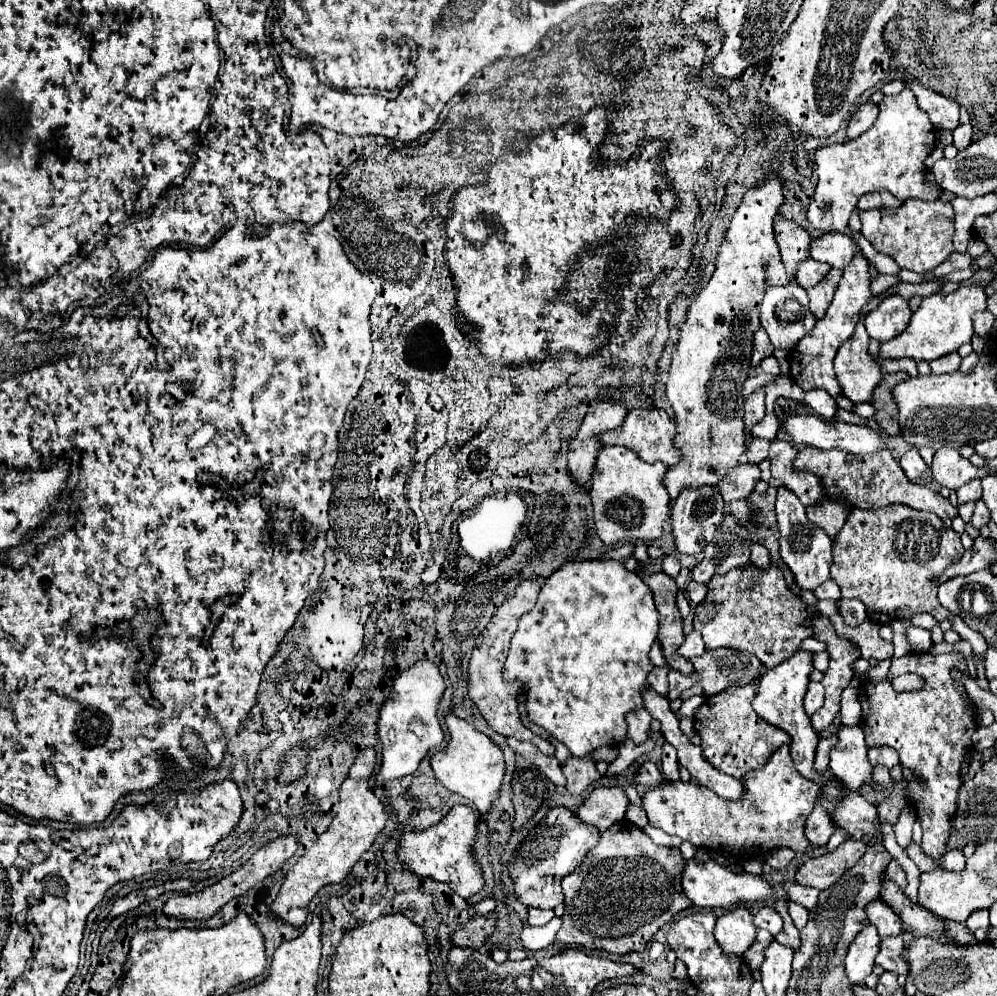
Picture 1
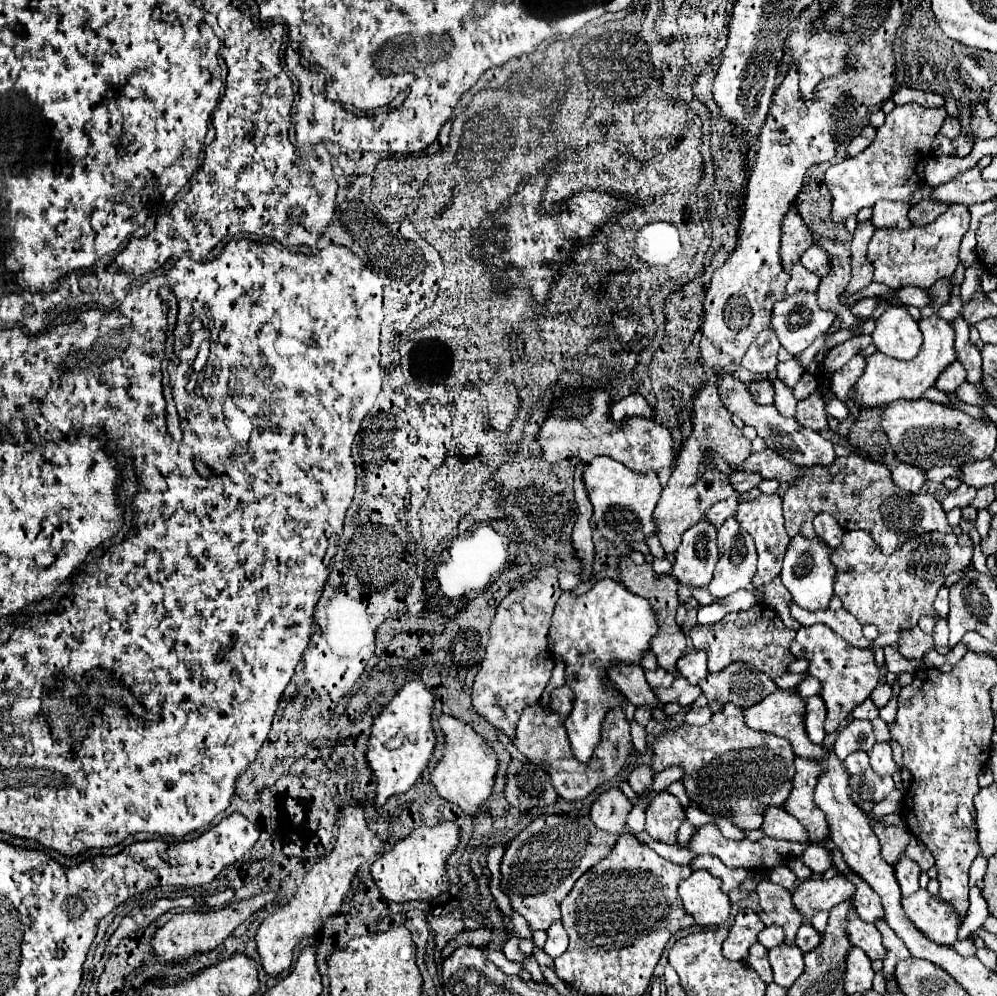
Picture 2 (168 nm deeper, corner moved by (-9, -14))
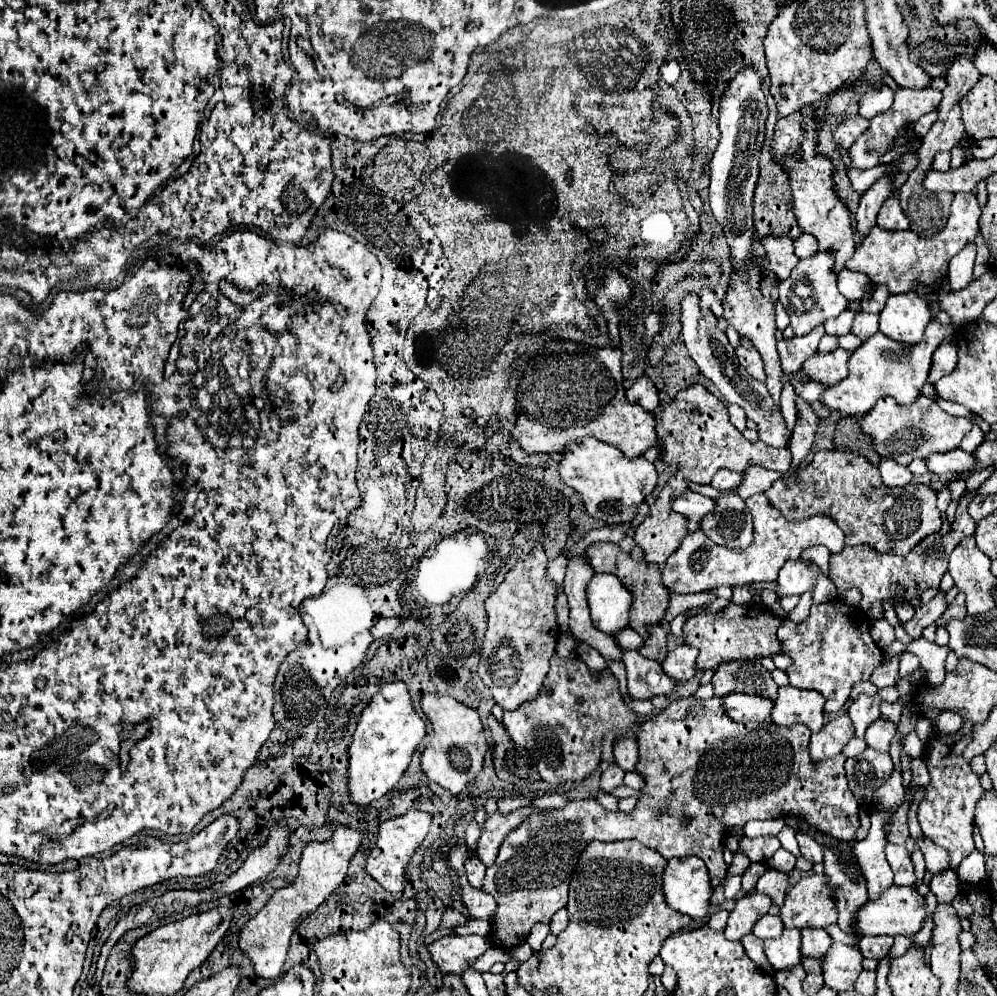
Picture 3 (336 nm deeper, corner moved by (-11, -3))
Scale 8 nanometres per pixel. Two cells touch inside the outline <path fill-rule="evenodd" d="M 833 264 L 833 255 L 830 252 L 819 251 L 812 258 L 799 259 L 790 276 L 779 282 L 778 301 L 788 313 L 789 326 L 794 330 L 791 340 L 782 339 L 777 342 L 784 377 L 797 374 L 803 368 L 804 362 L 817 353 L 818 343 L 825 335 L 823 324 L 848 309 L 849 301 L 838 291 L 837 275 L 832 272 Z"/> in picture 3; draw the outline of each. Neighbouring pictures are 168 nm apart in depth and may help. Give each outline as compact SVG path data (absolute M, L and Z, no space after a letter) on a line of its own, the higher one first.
M819 251L812 258L799 259L790 276L779 282L778 301L788 313L789 326L792 326L795 336L807 336L815 326L837 318L848 309L849 301L838 291L837 275L832 272L833 264L833 255L830 252Z
M824 325L815 326L807 336L793 336L791 340L782 339L777 342L777 351L784 377L797 374L804 362L817 353L818 343L825 335Z

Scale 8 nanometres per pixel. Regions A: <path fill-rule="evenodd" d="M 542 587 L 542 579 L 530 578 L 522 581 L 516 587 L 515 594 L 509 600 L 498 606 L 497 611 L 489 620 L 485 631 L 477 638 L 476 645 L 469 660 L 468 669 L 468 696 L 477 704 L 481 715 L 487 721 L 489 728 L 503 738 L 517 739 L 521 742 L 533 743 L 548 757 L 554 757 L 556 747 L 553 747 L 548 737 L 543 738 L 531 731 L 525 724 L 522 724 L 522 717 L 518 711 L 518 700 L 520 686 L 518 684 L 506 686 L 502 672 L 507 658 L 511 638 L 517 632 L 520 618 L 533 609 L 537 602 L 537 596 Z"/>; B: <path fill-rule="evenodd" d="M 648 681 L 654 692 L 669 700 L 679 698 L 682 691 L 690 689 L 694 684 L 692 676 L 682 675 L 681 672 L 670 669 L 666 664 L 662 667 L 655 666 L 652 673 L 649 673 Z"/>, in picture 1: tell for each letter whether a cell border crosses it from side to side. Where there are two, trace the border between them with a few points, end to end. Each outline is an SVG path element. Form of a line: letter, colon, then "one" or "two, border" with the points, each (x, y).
A: one
B: two, border (670, 669), (667, 672), (668, 697)

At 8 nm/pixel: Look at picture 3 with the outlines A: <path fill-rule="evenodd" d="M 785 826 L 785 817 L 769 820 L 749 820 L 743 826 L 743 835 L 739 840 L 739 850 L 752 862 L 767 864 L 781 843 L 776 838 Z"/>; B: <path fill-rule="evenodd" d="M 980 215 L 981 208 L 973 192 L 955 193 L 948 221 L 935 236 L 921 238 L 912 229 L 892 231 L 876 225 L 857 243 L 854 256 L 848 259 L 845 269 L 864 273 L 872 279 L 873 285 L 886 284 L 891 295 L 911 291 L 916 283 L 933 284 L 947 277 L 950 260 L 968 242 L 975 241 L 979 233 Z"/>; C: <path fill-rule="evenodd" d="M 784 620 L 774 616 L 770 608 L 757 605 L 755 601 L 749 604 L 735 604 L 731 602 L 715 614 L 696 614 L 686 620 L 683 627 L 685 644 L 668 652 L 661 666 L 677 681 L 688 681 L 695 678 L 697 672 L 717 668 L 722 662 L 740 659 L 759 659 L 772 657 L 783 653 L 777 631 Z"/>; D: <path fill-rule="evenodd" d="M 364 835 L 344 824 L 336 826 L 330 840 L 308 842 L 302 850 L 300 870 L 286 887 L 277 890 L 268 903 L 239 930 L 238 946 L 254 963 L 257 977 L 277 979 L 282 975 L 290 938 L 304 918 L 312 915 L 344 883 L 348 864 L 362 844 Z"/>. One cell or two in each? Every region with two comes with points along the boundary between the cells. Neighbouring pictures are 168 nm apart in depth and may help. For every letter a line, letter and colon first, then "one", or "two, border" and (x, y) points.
A: two, border (742, 836), (755, 837), (769, 834), (776, 836)
B: one
C: two, border (685, 644), (693, 645), (698, 650), (695, 664), (699, 670)
D: one

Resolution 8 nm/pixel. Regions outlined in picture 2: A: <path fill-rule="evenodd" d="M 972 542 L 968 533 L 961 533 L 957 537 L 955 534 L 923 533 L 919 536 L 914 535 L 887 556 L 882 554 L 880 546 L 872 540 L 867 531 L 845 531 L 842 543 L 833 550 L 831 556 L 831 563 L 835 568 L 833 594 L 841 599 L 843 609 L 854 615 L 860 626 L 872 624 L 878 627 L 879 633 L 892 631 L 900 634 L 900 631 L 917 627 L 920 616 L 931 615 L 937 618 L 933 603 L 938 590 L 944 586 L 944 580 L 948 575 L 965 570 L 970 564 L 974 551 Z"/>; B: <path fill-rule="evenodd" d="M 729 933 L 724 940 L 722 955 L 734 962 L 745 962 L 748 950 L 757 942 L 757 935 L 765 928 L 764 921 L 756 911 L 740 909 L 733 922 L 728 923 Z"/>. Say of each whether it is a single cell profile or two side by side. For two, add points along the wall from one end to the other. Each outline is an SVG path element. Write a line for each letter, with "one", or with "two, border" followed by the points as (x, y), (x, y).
A: one
B: one

